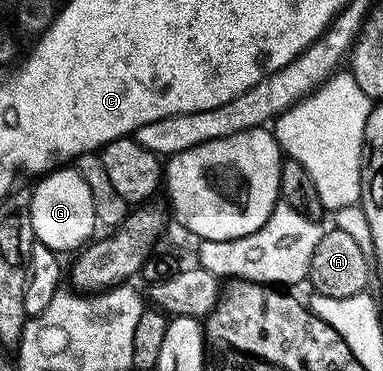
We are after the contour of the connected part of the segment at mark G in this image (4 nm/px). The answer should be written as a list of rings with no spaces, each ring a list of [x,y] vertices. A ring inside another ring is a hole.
[[[65,167],[51,172],[37,183],[39,183],[38,187],[36,189],[33,188],[31,194],[30,208],[32,209],[33,232],[36,233],[38,242],[59,255],[72,252],[72,254],[75,254],[83,250],[95,238],[93,235],[100,225],[96,217],[96,205],[92,198],[92,189],[89,188],[88,183],[72,167]]]

